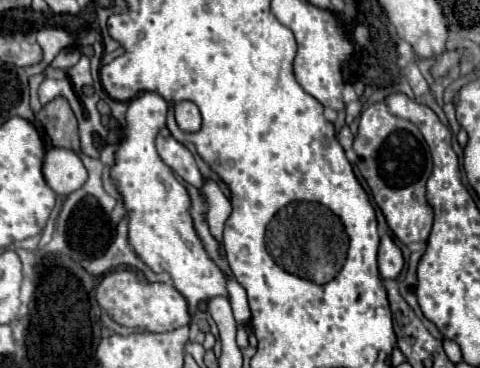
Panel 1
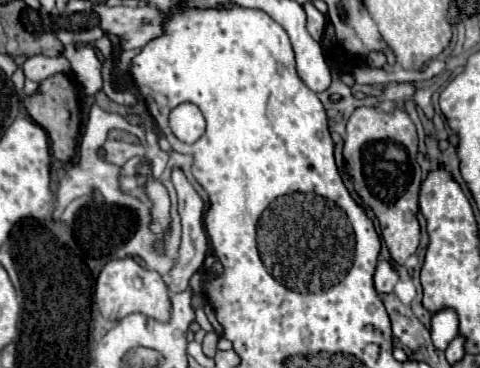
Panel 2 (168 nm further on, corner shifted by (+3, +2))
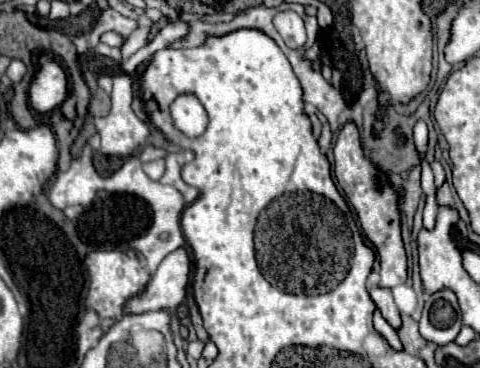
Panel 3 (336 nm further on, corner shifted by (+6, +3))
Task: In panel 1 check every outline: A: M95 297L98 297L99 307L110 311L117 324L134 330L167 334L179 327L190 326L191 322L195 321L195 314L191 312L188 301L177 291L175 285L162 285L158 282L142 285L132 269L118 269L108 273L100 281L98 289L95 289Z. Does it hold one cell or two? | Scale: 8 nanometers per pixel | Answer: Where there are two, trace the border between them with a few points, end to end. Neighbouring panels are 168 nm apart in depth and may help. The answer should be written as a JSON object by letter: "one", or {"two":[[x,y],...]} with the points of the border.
{"A":"one"}

